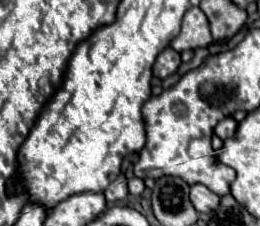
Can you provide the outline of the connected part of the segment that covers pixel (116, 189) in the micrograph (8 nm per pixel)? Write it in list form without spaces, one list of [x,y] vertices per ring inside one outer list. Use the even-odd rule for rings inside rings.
[[[122,174],[104,190],[104,196],[106,196],[108,204],[114,204],[116,200],[126,198],[126,194],[128,194],[128,186],[126,186],[126,176],[122,176]]]

